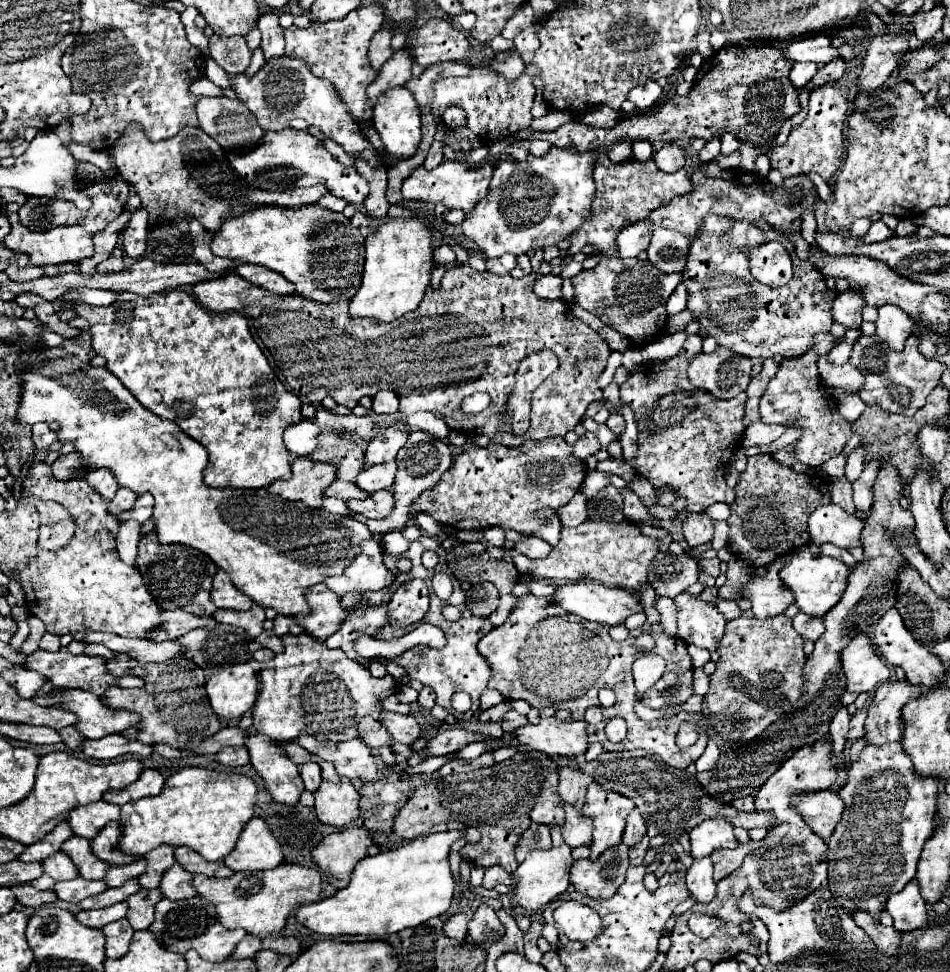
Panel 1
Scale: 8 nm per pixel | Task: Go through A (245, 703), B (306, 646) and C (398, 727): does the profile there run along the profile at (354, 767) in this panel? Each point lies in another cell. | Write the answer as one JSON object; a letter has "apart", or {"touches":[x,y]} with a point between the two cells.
{"A":"apart","B":{"touches":[313,736]},"C":"apart"}

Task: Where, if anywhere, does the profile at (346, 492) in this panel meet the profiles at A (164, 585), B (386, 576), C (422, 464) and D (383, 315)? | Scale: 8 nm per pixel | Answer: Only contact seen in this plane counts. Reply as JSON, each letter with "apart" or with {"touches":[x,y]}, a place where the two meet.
{"A":"apart","B":"apart","C":"apart","D":"apart"}

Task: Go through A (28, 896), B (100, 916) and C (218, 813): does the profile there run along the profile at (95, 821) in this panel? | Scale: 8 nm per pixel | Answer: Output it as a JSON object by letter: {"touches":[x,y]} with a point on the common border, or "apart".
{"A":"apart","B":"apart","C":{"touches":[119,813]}}

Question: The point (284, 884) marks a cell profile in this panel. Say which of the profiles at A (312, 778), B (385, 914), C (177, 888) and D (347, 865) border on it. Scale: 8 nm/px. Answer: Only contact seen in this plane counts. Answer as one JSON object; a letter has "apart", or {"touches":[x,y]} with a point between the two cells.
{"A":"apart","B":{"touches":[307,903]},"C":{"touches":[192,884]},"D":{"touches":[320,871]}}

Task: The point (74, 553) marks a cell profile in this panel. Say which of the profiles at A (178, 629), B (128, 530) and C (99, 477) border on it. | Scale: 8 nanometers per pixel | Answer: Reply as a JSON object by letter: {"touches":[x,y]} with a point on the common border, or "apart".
{"A":{"touches":[159,626]},"B":{"touches":[118,551]},"C":{"touches":[94,489]}}

